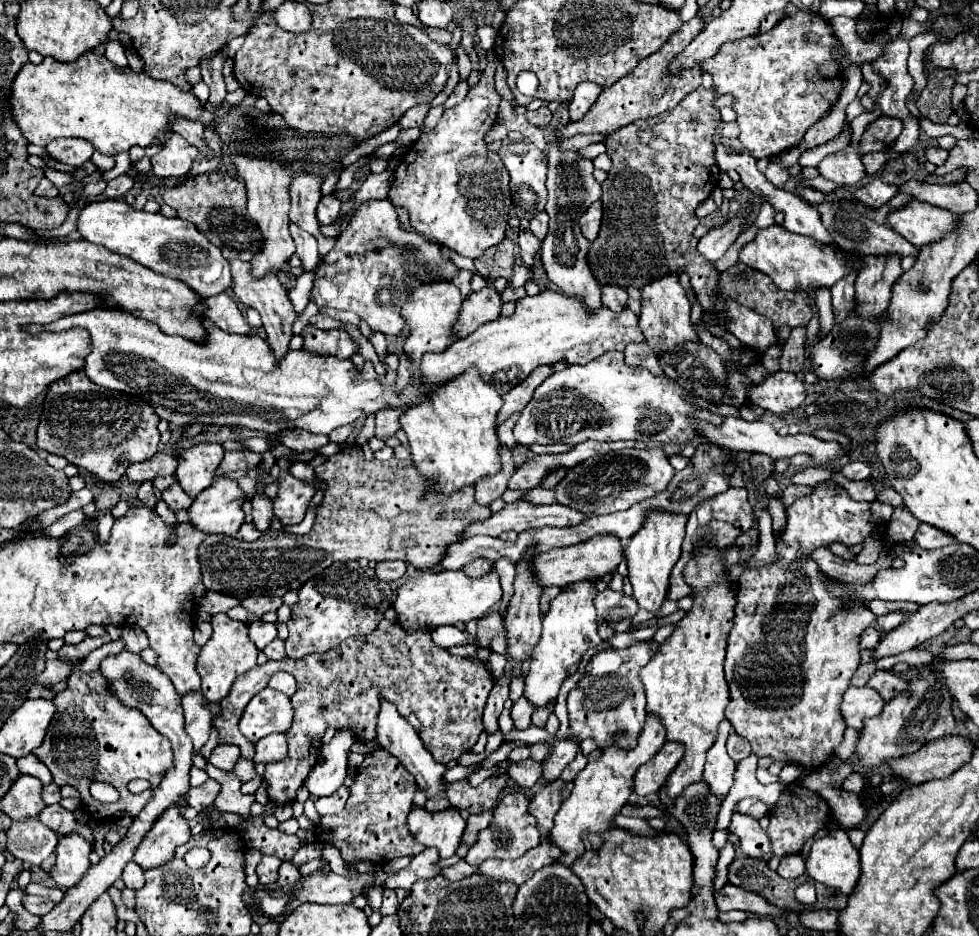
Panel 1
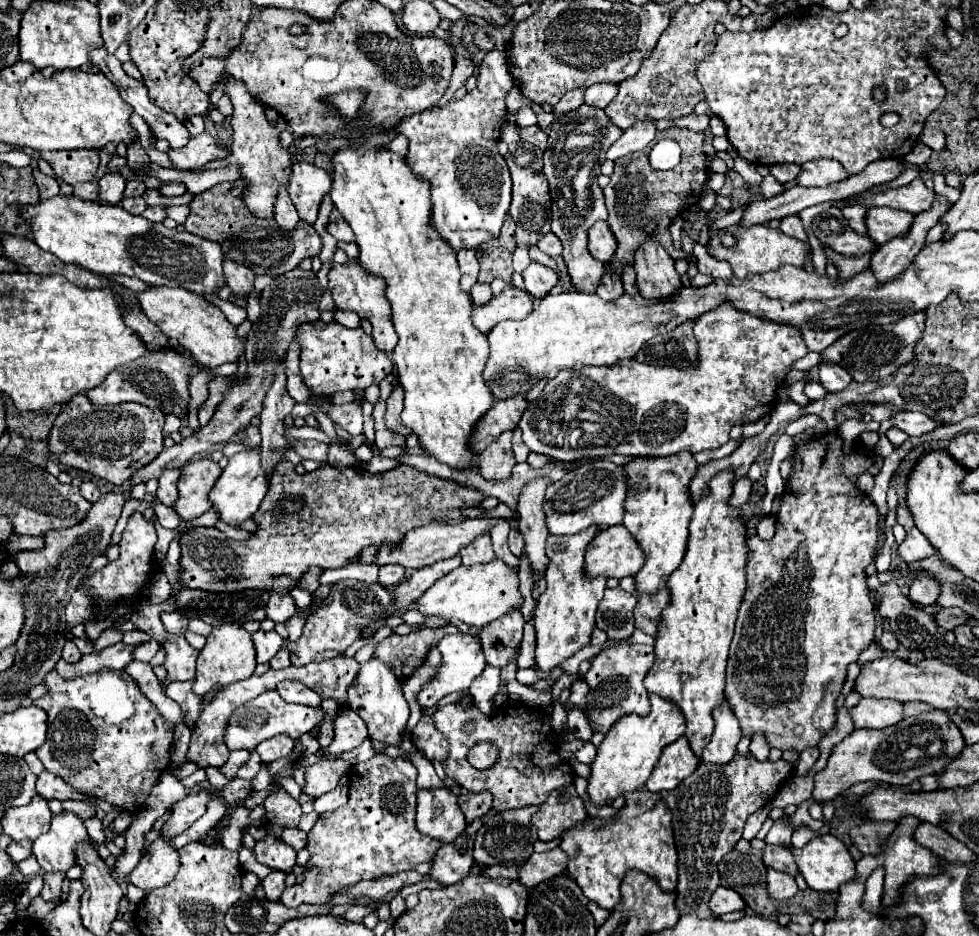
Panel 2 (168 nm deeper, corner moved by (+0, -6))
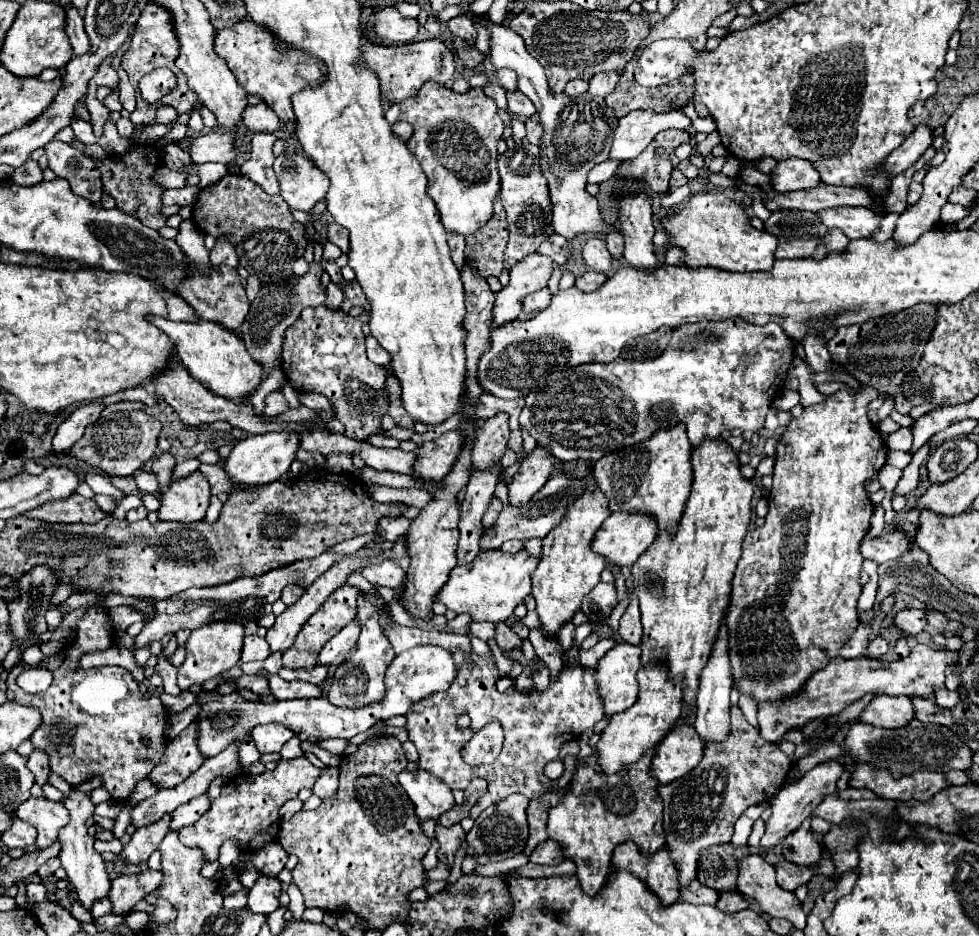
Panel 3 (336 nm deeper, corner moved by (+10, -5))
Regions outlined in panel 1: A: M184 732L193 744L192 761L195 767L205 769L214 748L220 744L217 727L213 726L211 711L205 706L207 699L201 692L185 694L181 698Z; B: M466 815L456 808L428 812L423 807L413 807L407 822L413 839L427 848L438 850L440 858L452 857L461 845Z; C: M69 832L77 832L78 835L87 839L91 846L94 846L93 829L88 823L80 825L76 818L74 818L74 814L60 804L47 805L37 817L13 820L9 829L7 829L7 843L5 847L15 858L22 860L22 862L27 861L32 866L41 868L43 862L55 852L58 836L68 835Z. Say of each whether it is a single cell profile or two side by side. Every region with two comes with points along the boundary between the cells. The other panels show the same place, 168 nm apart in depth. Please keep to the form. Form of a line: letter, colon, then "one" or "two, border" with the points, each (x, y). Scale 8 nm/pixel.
A: two, border (212, 725), (208, 731), (208, 739), (200, 750), (207, 759)
B: one
C: two, border (36, 818), (49, 826), (58, 835)

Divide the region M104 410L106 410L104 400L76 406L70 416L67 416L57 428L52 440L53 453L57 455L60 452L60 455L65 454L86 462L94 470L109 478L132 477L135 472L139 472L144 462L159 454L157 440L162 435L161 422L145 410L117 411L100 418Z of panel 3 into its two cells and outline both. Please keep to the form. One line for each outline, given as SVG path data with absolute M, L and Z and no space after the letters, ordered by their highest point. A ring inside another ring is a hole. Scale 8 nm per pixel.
M104 400L76 406L70 416L67 416L66 420L63 420L62 424L57 428L57 432L52 440L54 455L57 455L58 452L60 452L60 455L63 455L68 448L82 437L82 433L87 426L98 421L104 410L106 410Z
M117 411L102 416L82 433L82 437L65 451L65 455L86 462L94 470L107 477L132 477L139 468L154 455L159 454L157 440L161 433L161 422L144 411Z

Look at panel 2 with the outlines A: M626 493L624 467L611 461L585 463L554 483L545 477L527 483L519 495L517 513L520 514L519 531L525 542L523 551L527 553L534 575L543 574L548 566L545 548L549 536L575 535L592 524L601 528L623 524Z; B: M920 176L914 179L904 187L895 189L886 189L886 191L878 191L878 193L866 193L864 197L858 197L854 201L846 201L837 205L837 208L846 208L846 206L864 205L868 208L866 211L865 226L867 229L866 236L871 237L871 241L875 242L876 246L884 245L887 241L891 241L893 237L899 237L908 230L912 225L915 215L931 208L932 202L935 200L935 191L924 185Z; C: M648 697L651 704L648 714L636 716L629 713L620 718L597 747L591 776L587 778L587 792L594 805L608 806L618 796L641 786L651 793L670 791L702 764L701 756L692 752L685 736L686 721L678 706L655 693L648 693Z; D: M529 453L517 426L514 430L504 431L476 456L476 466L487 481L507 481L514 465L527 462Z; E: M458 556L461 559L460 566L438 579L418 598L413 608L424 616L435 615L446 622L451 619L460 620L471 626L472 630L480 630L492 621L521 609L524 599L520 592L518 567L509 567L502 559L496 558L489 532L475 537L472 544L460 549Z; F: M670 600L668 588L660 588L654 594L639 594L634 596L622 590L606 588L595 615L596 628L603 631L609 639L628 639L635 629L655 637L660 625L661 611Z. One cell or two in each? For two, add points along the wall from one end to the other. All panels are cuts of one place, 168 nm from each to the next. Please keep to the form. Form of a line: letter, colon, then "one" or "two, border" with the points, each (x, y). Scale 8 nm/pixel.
A: two, border (551, 483), (545, 489), (542, 502), (544, 521), (549, 535)
B: two, border (868, 208), (872, 206), (888, 206), (907, 211), (914, 216)
C: two, border (684, 735), (681, 734), (662, 750), (645, 781), (645, 785)
D: two, border (512, 430), (511, 450), (513, 458), (517, 462)
E: two, border (495, 558), (482, 563), (460, 564)
F: two, border (637, 596), (636, 604), (632, 611), (632, 620), (635, 628)

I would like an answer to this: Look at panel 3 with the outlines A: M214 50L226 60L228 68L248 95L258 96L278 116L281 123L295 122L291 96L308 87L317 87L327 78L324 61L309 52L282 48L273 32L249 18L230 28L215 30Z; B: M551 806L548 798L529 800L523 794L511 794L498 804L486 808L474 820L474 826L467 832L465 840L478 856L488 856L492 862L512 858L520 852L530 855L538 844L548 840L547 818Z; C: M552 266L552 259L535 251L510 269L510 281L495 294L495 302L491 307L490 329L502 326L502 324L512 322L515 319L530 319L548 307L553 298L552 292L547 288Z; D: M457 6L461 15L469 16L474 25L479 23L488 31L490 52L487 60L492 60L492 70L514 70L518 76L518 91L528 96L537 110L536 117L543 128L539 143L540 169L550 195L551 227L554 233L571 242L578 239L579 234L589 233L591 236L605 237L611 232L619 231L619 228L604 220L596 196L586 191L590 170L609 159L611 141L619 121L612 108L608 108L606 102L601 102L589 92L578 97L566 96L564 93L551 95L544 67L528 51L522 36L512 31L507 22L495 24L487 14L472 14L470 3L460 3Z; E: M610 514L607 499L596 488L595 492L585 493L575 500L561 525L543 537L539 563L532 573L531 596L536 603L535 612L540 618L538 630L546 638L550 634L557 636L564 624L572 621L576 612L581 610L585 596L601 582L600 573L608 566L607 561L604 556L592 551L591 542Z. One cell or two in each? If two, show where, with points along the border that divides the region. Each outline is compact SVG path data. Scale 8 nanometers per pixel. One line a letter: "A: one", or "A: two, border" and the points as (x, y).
A: one
B: two, border (529, 800), (526, 808), (528, 837), (523, 851)
C: two, border (546, 287), (544, 286), (533, 291), (523, 300), (518, 318)
D: one
E: one

